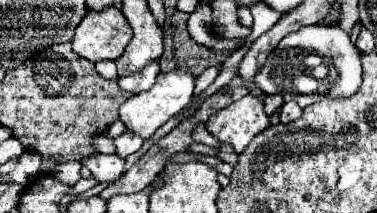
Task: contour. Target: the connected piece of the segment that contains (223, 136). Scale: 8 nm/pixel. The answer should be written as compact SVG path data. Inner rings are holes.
M246 95L224 111L218 111L206 125L206 129L220 139L230 143L236 153L242 153L254 135L262 133L270 125L270 115L264 111L264 103L252 95Z

